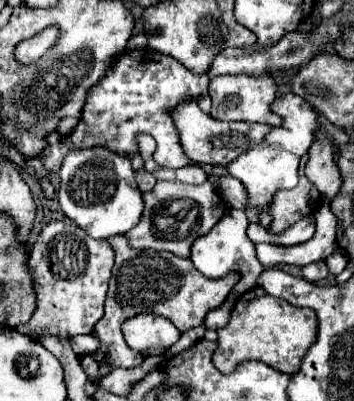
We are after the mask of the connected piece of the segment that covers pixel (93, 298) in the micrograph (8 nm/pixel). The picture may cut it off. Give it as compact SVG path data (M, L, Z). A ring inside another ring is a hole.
M51 221L43 227L43 231L35 237L31 243L29 251L29 275L33 279L33 289L37 295L37 309L33 317L17 327L23 335L29 335L37 339L45 331L51 335L61 335L61 337L75 337L75 335L87 335L93 333L95 323L103 317L103 303L105 303L105 293L107 293L107 283L111 277L115 261L115 251L111 249L107 239L91 239L87 237L73 221ZM75 235L75 255L79 243L89 245L89 263L81 267L81 271L73 271L73 265L67 267L63 263L65 259L65 247L67 247L67 237L71 239Z

